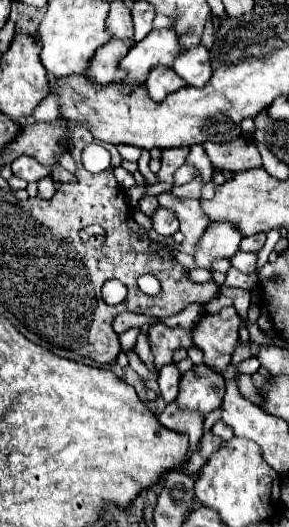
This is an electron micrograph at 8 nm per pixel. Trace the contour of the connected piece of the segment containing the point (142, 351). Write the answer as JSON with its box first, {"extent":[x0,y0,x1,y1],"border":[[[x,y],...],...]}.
{"extent":[135,334,153,368],"border":[[[139,334],[139,338],[137,338],[137,344],[135,344],[135,354],[149,366],[149,368],[153,368],[153,362],[151,362],[151,350],[149,350],[149,340],[147,340],[147,334]]]}

